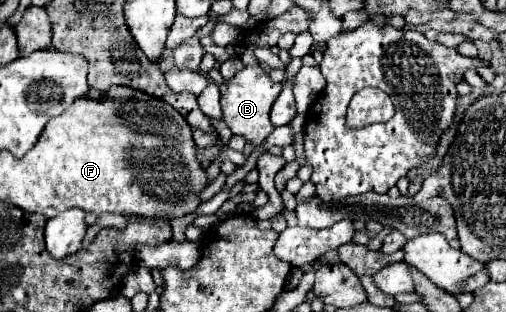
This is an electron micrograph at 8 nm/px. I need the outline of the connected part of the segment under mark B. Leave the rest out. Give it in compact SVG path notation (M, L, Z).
M256 61L248 63L226 83L226 91L222 93L220 103L226 125L232 129L234 135L242 135L254 145L260 145L274 131L274 125L270 123L270 107L274 99L280 95L280 91L282 91L282 83L274 83L270 75Z

